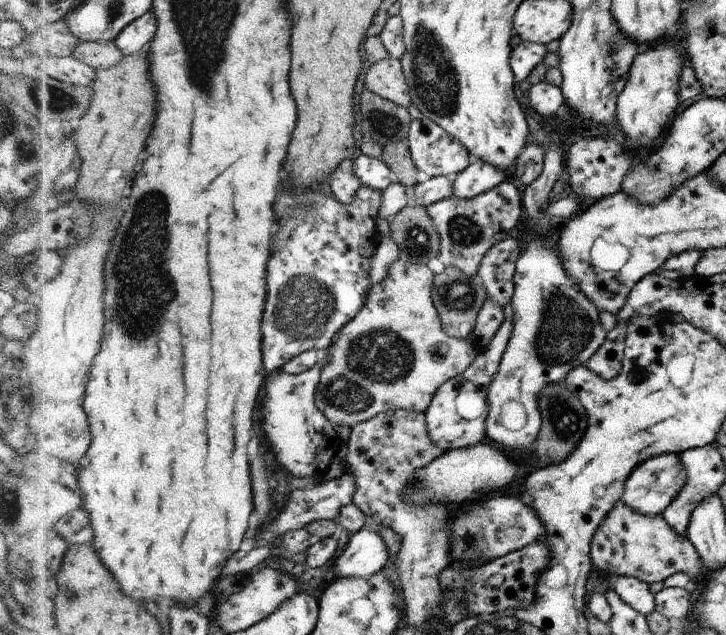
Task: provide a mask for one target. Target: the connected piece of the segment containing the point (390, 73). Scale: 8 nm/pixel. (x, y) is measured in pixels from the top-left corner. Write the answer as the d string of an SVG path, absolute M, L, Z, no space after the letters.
M394 57L371 64L366 72L366 88L404 108L413 102L400 59Z

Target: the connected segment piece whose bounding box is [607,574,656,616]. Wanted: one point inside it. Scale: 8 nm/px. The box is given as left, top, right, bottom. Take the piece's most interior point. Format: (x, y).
(633, 591)

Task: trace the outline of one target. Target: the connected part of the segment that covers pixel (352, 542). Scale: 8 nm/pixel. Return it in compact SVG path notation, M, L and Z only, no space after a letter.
M362 528L354 533L347 543L343 554L336 559L334 578L370 578L372 574L383 570L389 560L386 542L373 530Z

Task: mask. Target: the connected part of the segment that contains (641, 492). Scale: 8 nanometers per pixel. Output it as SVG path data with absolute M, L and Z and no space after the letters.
M660 454L654 456L646 462L642 462L640 466L629 476L626 481L624 490L625 496L622 497L621 503L630 506L632 510L644 514L644 516L656 516L656 514L664 513L666 508L669 508L681 493L682 488L685 488L686 471L682 466L682 461L679 454Z

